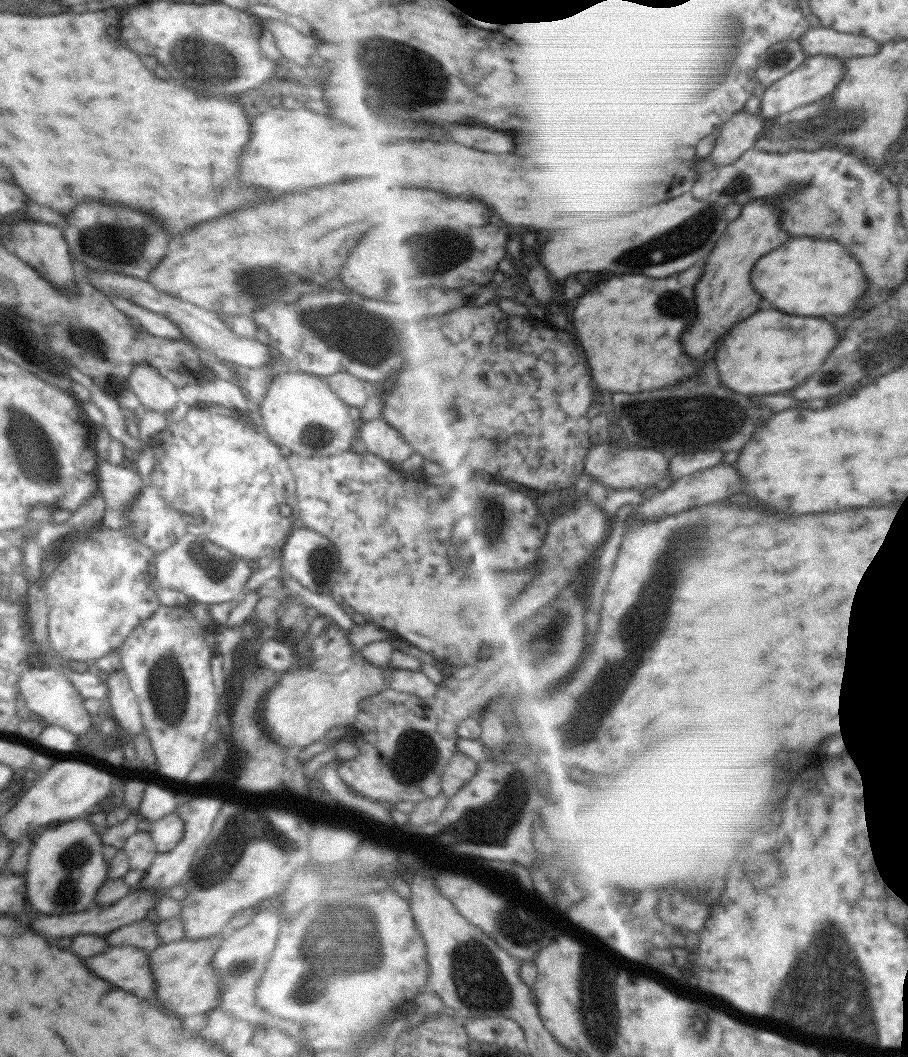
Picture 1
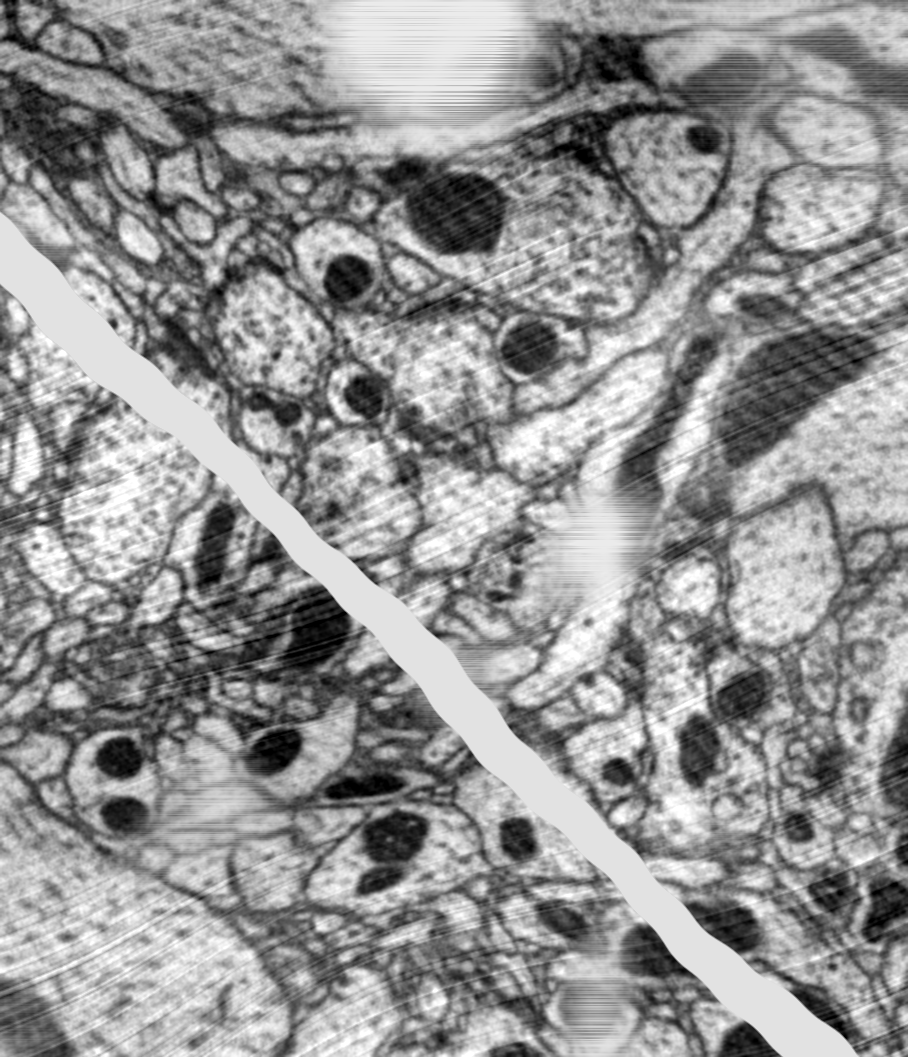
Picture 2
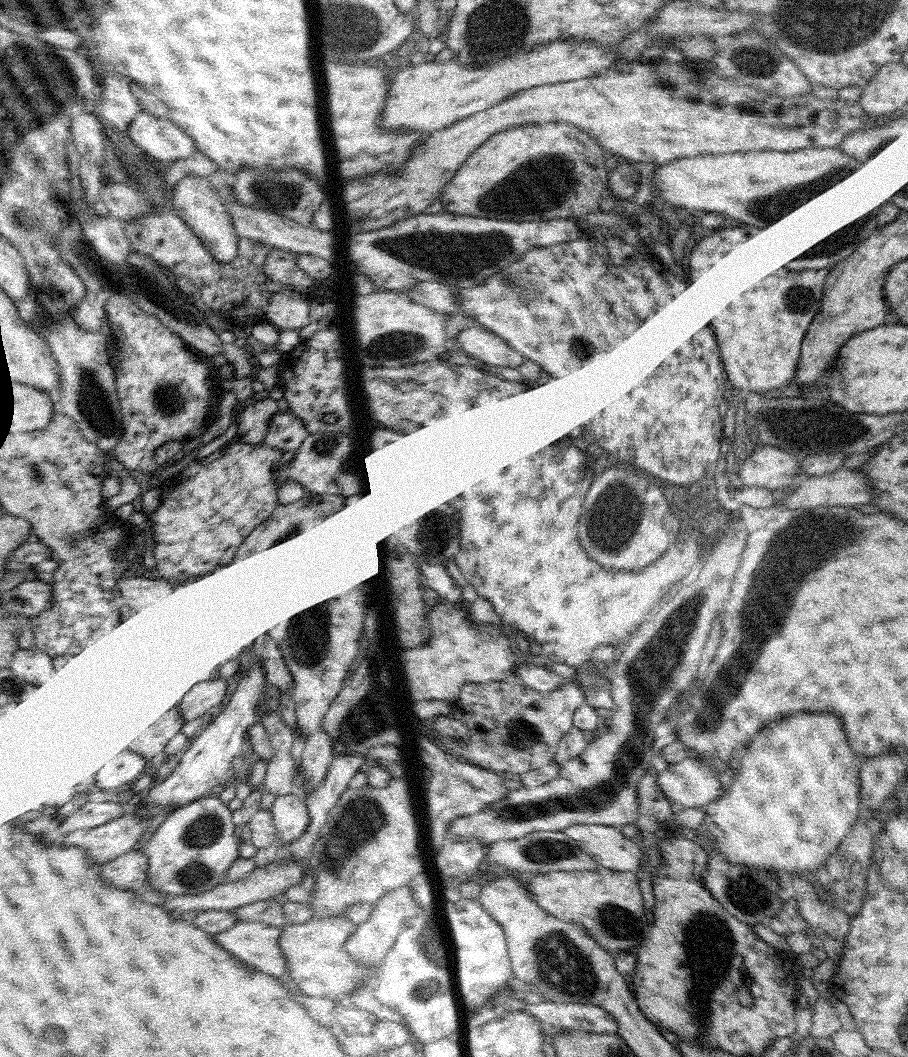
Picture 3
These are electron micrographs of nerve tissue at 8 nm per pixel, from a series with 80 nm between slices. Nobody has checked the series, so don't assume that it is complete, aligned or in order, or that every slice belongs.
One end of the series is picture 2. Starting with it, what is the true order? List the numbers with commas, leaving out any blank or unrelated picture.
2, 3, 1

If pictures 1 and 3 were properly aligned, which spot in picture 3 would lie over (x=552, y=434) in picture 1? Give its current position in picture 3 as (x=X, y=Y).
(x=691, y=424)

